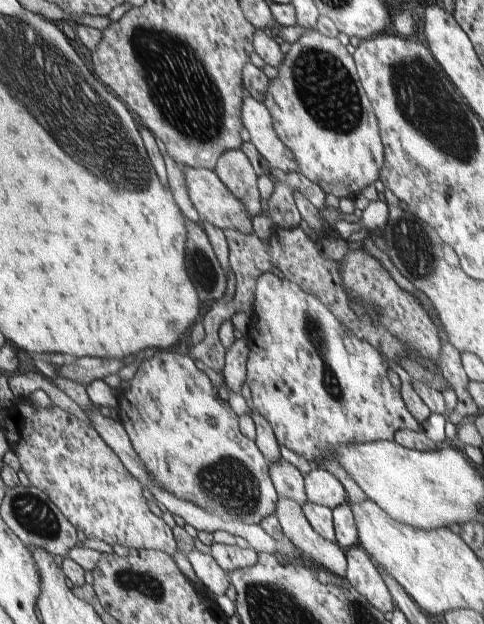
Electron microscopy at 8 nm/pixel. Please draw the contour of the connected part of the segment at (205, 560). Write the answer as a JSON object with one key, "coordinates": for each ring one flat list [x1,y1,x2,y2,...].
{"coordinates":[[192,550,187,554,195,574,199,580,211,591,213,596,224,596,230,588,231,580,228,573,216,562,212,553,204,554,200,550]]}

